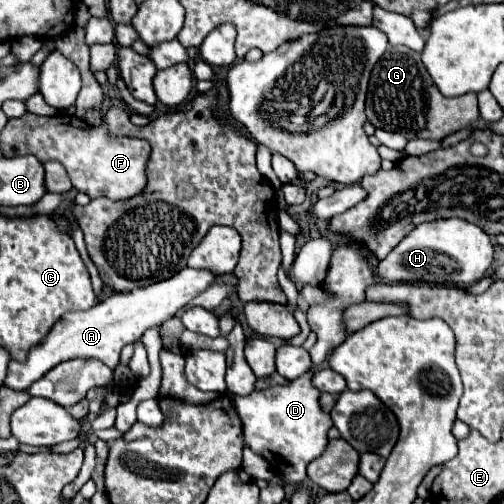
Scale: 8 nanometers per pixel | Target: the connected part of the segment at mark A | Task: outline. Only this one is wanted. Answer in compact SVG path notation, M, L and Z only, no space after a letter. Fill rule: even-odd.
M184 267L174 277L166 281L158 281L156 285L140 287L128 293L114 293L104 301L98 301L88 311L66 313L54 325L52 333L48 333L48 339L44 339L40 345L36 345L36 349L28 353L28 361L8 363L8 375L4 383L12 389L28 389L46 371L56 367L56 363L76 359L76 357L94 357L106 363L110 369L114 369L118 365L118 357L124 345L140 339L148 327L158 327L166 319L174 317L176 311L186 307L200 293L204 293L214 281L216 281L216 275L212 271Z

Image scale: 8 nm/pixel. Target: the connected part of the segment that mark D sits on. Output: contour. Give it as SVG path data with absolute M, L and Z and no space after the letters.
M312 369L290 381L288 385L268 387L264 391L254 391L246 397L236 397L232 393L224 393L232 397L236 411L242 419L244 427L244 443L262 455L272 467L274 473L286 475L290 485L300 485L306 479L306 465L316 459L326 443L328 443L328 429L332 427L330 415L320 411L318 397L320 391L310 383Z

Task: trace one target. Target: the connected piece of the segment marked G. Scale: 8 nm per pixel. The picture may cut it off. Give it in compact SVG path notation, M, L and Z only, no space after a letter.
M388 47L372 69L366 97L366 117L374 127L404 133L406 139L440 141L446 135L478 121L480 111L476 105L476 93L466 93L452 99L444 97L436 89L430 73L424 69L420 53L408 47Z

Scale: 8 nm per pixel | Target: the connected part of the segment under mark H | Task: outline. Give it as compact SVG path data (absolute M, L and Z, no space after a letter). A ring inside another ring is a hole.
M438 219L418 225L386 259L378 263L382 283L428 283L428 285L472 285L480 281L490 263L492 239L478 227L462 219Z

